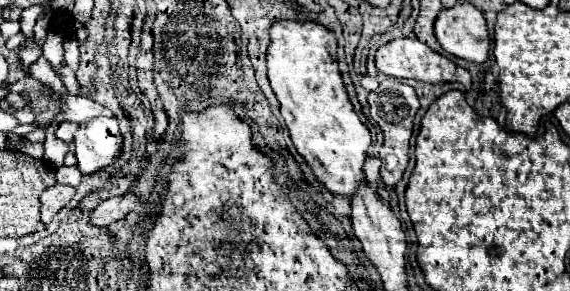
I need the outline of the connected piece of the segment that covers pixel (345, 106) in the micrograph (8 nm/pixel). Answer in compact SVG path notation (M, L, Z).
M279 20L271 24L269 30L271 42L267 48L267 72L271 88L281 104L281 116L289 128L291 140L297 152L307 160L317 180L331 190L333 194L343 194L351 198L351 194L359 188L359 180L363 178L363 162L367 156L367 148L371 144L371 134L367 126L353 112L347 90L343 86L339 68L337 68L337 40L331 30L311 20Z

